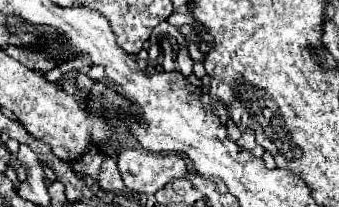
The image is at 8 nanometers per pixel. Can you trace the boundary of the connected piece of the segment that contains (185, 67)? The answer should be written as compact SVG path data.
M180 46L176 62L178 62L178 72L180 72L182 76L190 76L190 74L192 74L192 66L194 66L194 60L190 58L190 54L188 54L188 48Z

